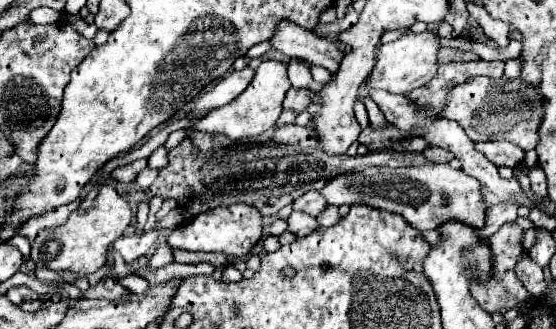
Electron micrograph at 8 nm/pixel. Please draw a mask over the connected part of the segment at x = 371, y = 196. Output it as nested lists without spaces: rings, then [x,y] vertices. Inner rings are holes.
[[[425,161],[423,165],[411,165],[411,167],[365,167],[363,171],[351,171],[351,173],[343,173],[337,175],[333,179],[329,179],[325,183],[325,187],[321,189],[321,195],[325,197],[327,205],[371,205],[375,209],[383,209],[389,213],[399,213],[403,215],[403,219],[419,229],[435,229],[441,223],[449,221],[449,219],[457,219],[463,221],[467,225],[475,225],[477,229],[481,229],[485,225],[487,219],[487,201],[483,201],[483,193],[481,193],[481,185],[479,181],[475,181],[473,177],[465,175],[461,169],[453,169],[447,163],[437,163],[437,161]]]

